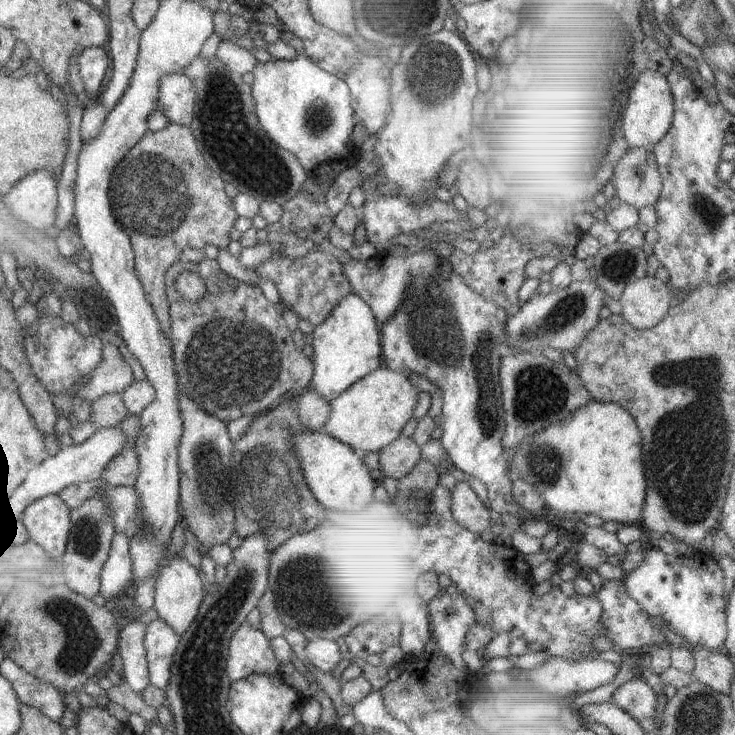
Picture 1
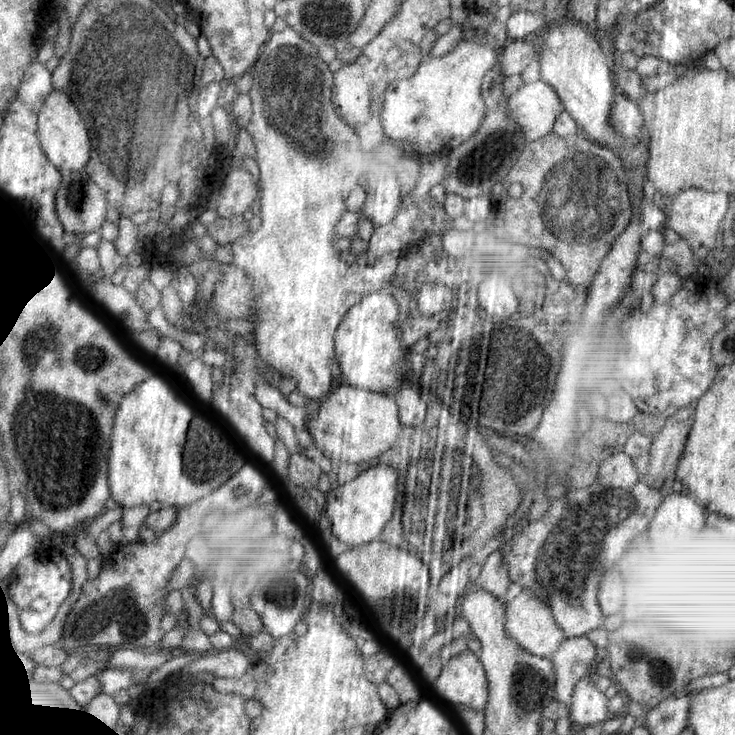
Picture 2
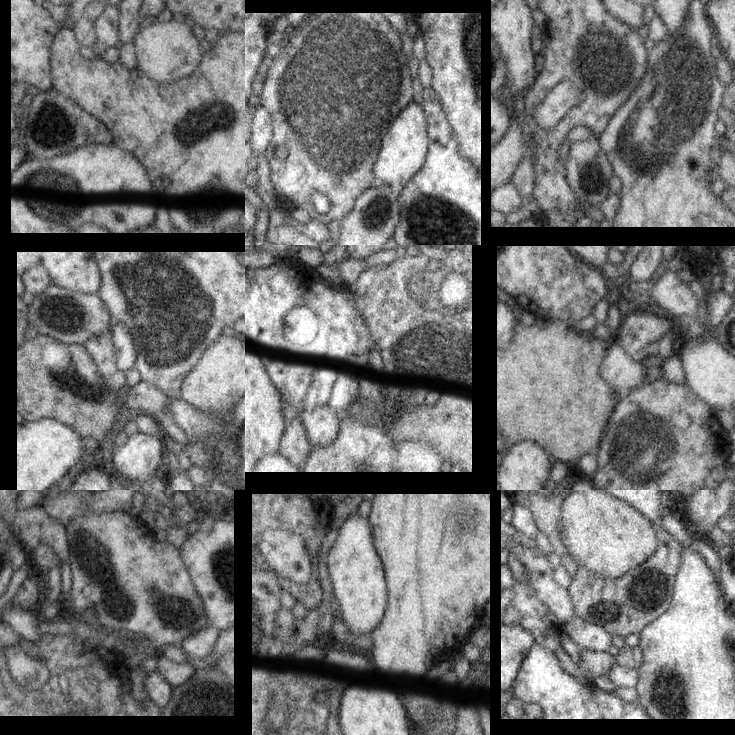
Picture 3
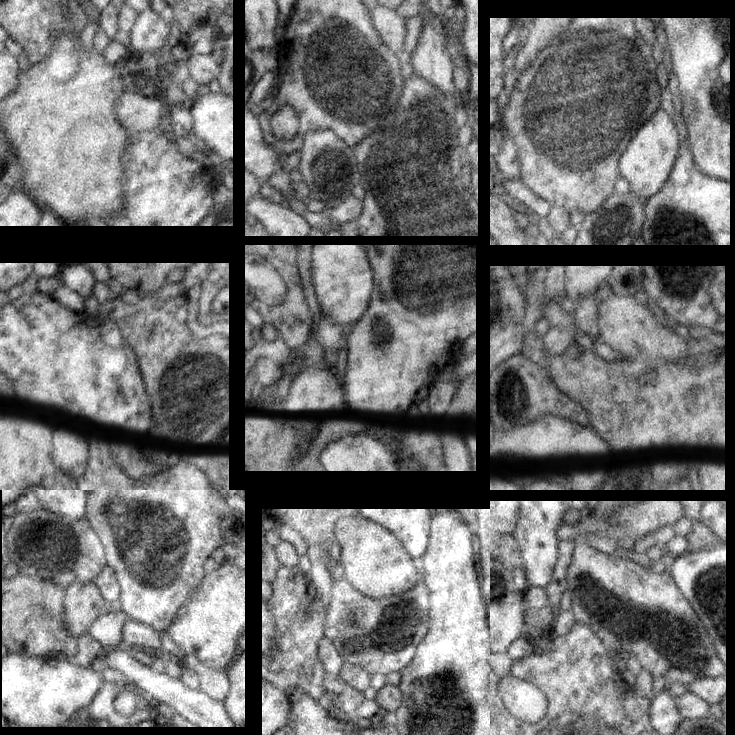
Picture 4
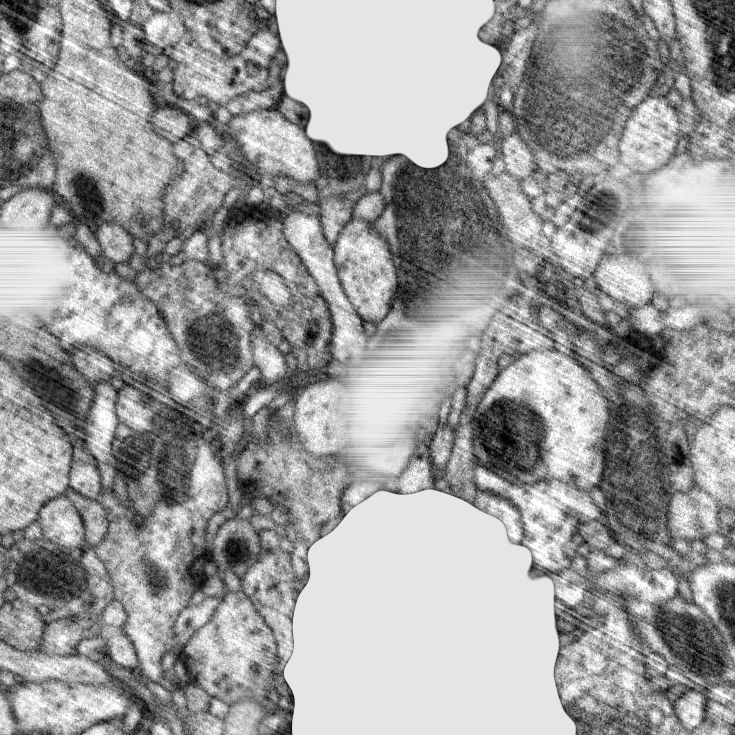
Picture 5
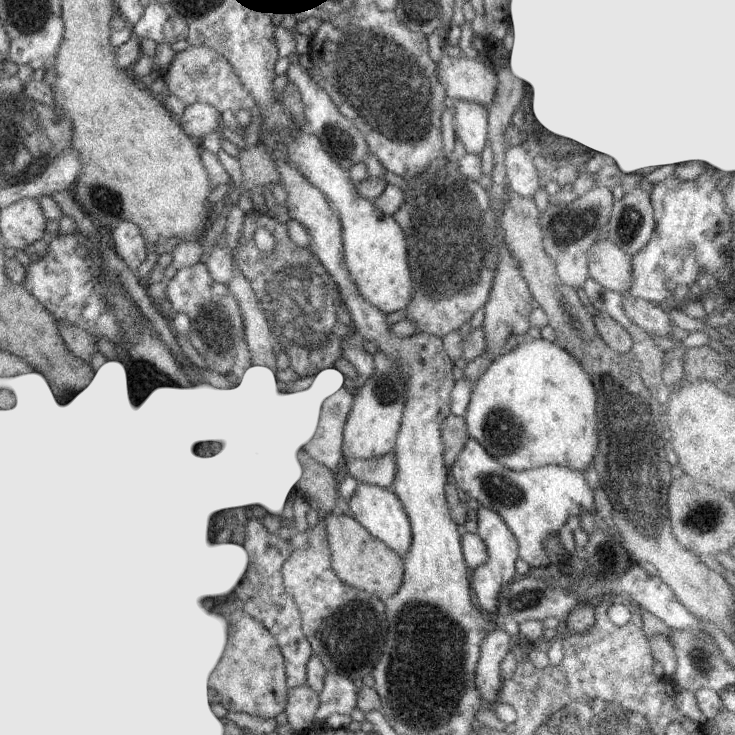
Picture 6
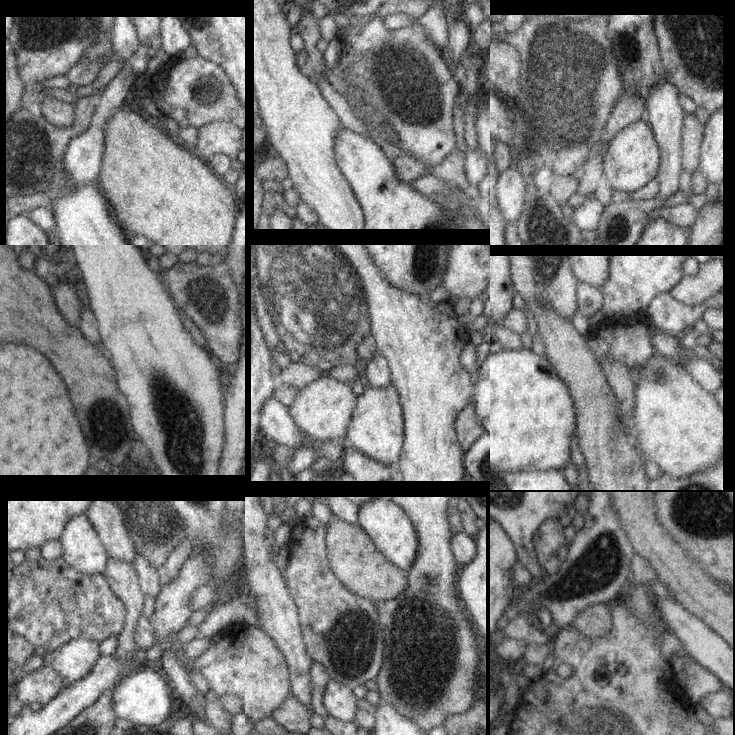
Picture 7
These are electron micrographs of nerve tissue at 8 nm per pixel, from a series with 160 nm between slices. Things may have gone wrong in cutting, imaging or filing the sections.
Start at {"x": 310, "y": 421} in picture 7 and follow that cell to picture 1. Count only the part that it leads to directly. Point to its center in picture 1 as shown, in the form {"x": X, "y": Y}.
{"x": 369, "y": 416}

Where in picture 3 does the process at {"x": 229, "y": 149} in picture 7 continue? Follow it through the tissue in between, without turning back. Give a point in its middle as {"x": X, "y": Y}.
{"x": 622, "y": 374}

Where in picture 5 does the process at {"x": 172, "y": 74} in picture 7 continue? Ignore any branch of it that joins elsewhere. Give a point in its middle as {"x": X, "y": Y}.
{"x": 197, "y": 73}

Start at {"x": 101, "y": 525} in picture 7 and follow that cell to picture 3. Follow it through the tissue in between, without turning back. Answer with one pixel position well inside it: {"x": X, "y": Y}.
{"x": 321, "y": 427}

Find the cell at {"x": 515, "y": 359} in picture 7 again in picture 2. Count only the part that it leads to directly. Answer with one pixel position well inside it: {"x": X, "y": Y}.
{"x": 169, "y": 445}

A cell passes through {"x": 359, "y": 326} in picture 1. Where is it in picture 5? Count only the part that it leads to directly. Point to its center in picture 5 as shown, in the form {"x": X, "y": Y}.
{"x": 363, "y": 260}

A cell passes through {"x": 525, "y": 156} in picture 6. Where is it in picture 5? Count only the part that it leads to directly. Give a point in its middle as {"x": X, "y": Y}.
{"x": 518, "y": 162}

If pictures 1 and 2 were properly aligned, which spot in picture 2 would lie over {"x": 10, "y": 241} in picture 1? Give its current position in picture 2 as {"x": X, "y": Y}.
{"x": 719, "y": 246}

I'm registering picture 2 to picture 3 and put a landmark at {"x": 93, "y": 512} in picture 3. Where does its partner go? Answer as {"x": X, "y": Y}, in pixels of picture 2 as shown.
{"x": 155, "y": 544}

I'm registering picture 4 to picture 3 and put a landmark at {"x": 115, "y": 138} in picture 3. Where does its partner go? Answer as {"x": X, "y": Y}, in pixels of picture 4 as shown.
{"x": 585, "y": 425}

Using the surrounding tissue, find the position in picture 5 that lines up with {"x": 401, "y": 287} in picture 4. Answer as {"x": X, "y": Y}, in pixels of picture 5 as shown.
{"x": 416, "y": 297}

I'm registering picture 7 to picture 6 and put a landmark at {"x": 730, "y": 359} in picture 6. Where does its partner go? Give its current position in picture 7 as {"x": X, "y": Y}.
{"x": 717, "y": 369}

